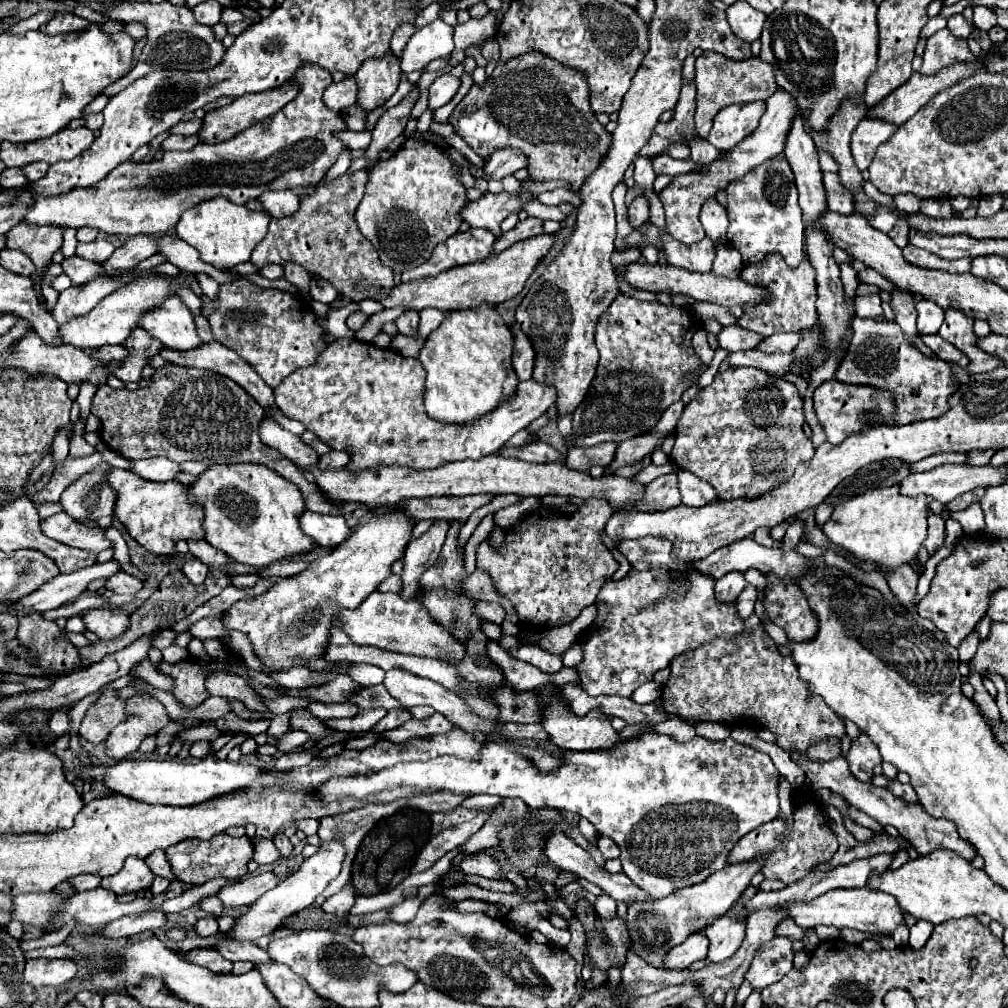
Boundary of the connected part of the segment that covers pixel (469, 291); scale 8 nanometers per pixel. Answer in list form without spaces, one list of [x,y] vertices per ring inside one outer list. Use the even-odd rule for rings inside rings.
[[[542,233],[538,237],[532,237],[532,239],[524,239],[520,243],[514,243],[512,247],[508,247],[508,251],[492,253],[482,263],[454,267],[450,271],[444,271],[438,277],[420,279],[420,281],[414,281],[414,283],[408,283],[408,285],[402,283],[398,287],[392,287],[388,293],[378,291],[378,295],[374,295],[374,299],[380,301],[384,307],[406,305],[406,307],[416,309],[416,311],[422,311],[424,307],[436,307],[436,309],[446,311],[446,313],[448,311],[456,311],[456,309],[480,307],[484,303],[498,305],[498,303],[504,303],[504,301],[514,299],[524,289],[524,283],[530,279],[530,275],[534,273],[536,265],[552,249],[552,243],[554,243],[554,237]]]

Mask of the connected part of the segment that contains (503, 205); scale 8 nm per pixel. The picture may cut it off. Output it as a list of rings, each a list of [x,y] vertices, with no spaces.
[[[520,185],[518,193],[520,195],[516,195],[516,197],[506,193],[506,191],[502,191],[498,195],[488,193],[478,201],[470,201],[462,211],[462,219],[466,223],[470,223],[472,227],[482,227],[482,229],[488,229],[494,235],[498,235],[500,233],[500,223],[508,215],[520,213],[526,199],[528,201],[534,199],[534,193],[530,189],[526,189],[524,185]]]

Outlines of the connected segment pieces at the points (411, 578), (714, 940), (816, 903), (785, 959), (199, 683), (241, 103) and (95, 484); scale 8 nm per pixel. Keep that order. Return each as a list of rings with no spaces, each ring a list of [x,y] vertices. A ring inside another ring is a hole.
[[[438,519],[430,525],[426,533],[408,543],[404,553],[404,571],[402,571],[404,591],[400,593],[404,599],[414,599],[414,593],[418,591],[418,579],[436,562],[444,545],[444,539],[448,535],[448,527],[450,527],[448,519]]]
[[[748,887],[744,891],[744,895],[736,901],[736,905],[720,919],[716,919],[714,923],[710,923],[706,927],[706,937],[710,941],[708,947],[708,959],[712,963],[720,963],[728,957],[734,955],[734,951],[742,945],[744,941],[744,923],[736,921],[736,915],[740,913],[740,909],[744,909],[744,901],[750,899],[756,893],[756,887]]]
[[[870,887],[864,889],[832,889],[816,899],[810,901],[792,901],[782,903],[780,909],[788,913],[790,919],[794,919],[800,927],[818,927],[818,925],[834,925],[838,929],[850,927],[858,931],[880,931],[880,933],[892,933],[900,923],[904,923],[902,909],[898,901],[882,891],[872,891]]]
[[[774,937],[760,945],[750,969],[744,973],[744,979],[752,985],[752,989],[760,991],[780,981],[792,969],[792,959],[792,941],[786,937]]]
[[[190,657],[182,659],[176,665],[166,663],[164,659],[158,663],[158,671],[172,677],[172,695],[184,709],[194,709],[204,703],[204,699],[210,697],[206,691],[206,669],[202,669],[196,661]]]
[[[284,83],[284,87],[278,87],[276,91],[266,91],[266,93],[260,93],[260,95],[244,95],[244,97],[238,97],[234,99],[230,105],[226,107],[220,107],[220,109],[214,109],[210,113],[206,113],[206,119],[204,119],[204,127],[202,131],[198,133],[206,143],[222,143],[222,141],[228,141],[232,139],[234,135],[238,135],[240,131],[248,129],[250,125],[274,115],[276,111],[280,111],[286,103],[290,103],[296,95],[300,93],[300,85],[298,83]]]
[[[102,463],[94,471],[78,477],[62,493],[60,503],[64,505],[64,511],[70,517],[96,521],[102,515],[112,515],[114,513],[116,491],[110,489],[110,483],[106,479],[106,473],[110,469],[112,467],[108,463]]]

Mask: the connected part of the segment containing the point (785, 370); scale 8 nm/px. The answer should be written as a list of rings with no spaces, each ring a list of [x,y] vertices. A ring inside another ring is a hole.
[[[738,351],[738,353],[730,353],[728,355],[728,363],[732,367],[740,367],[740,365],[750,365],[750,367],[758,367],[766,373],[774,373],[778,377],[790,375],[792,371],[792,363],[796,363],[792,353],[774,353],[774,355],[766,355],[762,351]]]

